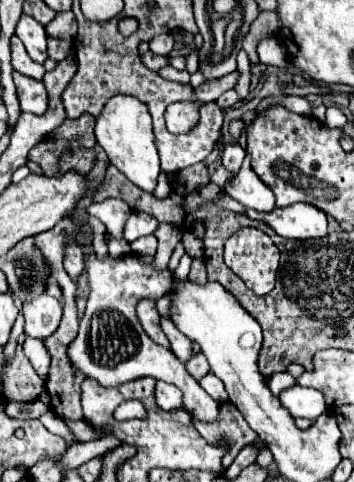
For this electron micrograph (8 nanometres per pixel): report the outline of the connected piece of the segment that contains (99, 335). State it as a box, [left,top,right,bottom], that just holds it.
[67,239,221,423]

